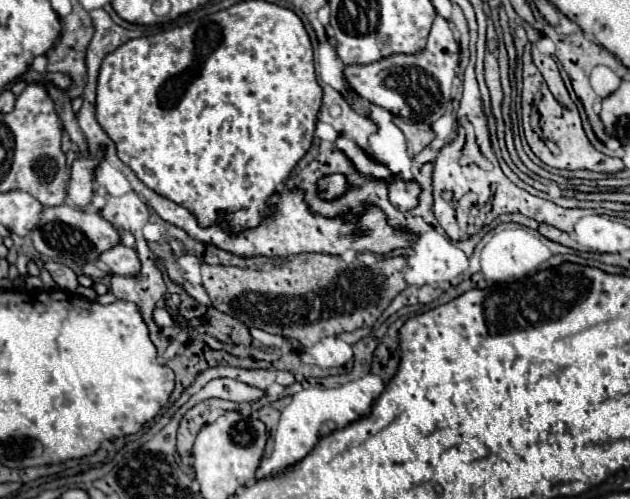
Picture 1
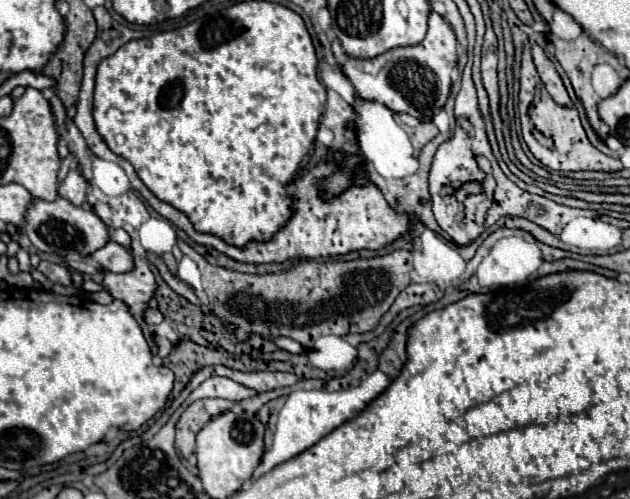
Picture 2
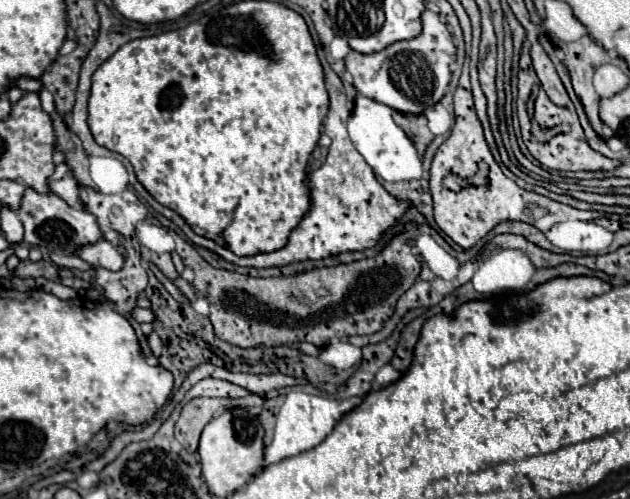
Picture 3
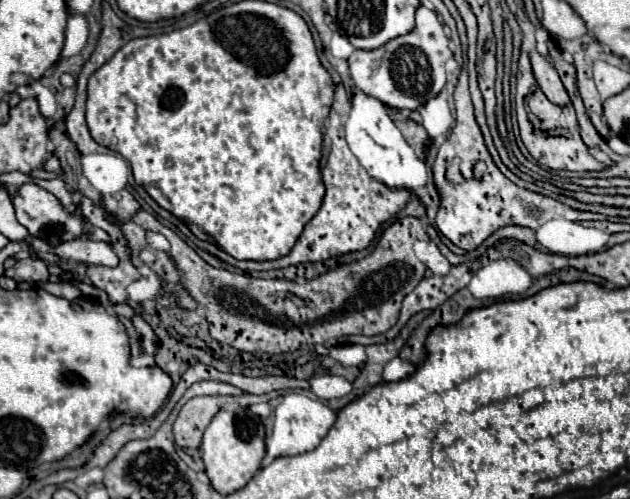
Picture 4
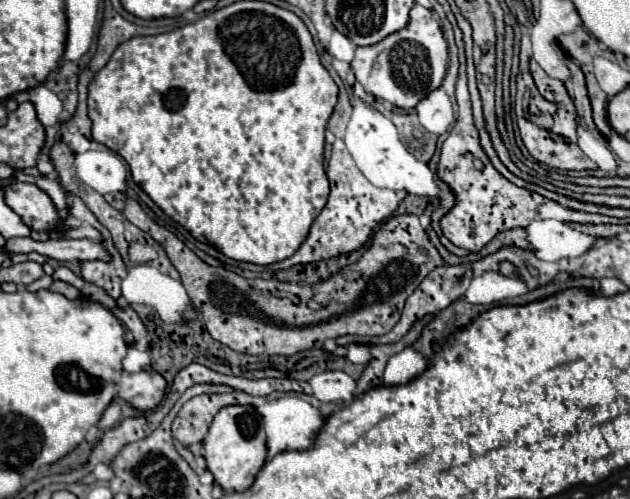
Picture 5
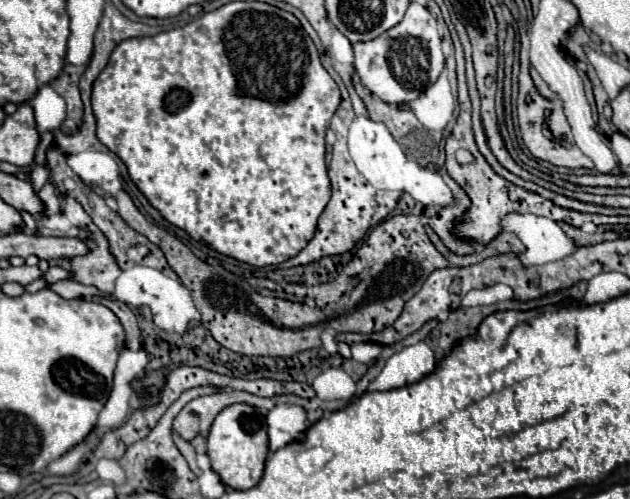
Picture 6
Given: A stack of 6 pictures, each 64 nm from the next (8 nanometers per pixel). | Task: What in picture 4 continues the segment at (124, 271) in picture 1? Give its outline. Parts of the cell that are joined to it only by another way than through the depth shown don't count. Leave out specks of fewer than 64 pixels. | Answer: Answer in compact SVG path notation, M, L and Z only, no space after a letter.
M90 238L84 240L72 240L72 244L60 244L60 248L54 248L54 252L62 260L76 260L86 266L100 264L100 266L118 266L118 256L114 254L112 246L108 242L96 242Z

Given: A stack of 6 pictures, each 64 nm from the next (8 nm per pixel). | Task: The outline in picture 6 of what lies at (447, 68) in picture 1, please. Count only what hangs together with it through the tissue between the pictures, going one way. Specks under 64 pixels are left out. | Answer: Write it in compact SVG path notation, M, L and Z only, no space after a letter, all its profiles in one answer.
M412 2L404 20L396 28L384 32L384 36L378 36L376 40L354 44L354 68L362 84L384 102L404 106L416 100L430 80L434 84L444 70L444 54L436 20L424 6Z

